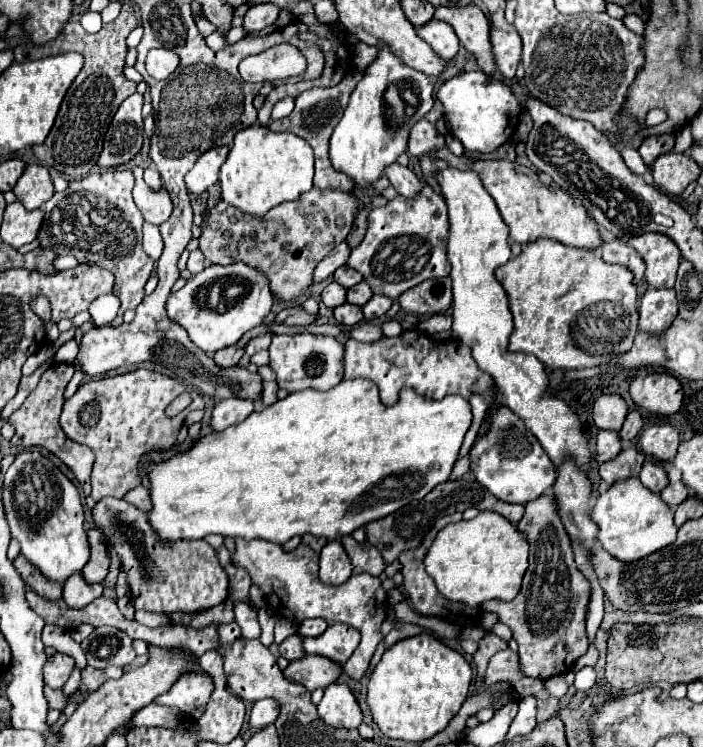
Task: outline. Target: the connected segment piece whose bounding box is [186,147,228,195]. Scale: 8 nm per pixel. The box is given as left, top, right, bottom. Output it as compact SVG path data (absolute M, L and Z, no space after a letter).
M214 147L206 153L202 153L196 161L196 165L186 175L186 187L190 193L204 193L210 185L218 181L218 171L222 163L228 157L228 147Z

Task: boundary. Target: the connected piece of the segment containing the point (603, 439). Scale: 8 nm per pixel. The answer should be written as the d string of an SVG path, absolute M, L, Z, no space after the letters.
M600 431L596 443L596 459L598 463L614 459L622 451L622 441L616 431Z

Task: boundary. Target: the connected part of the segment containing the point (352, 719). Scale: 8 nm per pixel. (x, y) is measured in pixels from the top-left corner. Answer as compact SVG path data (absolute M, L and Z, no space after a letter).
M332 683L326 687L324 697L318 703L318 715L330 727L356 729L362 723L360 705L344 683Z

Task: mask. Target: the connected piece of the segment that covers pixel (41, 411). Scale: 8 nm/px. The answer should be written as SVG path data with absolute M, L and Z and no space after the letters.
M68 363L50 365L50 369L42 375L38 387L28 395L24 405L20 409L16 409L12 413L12 417L8 419L8 423L16 429L16 433L10 441L14 445L22 445L22 447L46 447L62 463L68 465L68 469L80 481L84 493L90 495L90 471L92 471L92 463L94 463L94 453L90 447L70 441L58 423L58 417L62 413L62 403L64 403L64 389L66 389L68 381L72 379L72 375L74 375L74 365L68 365Z

